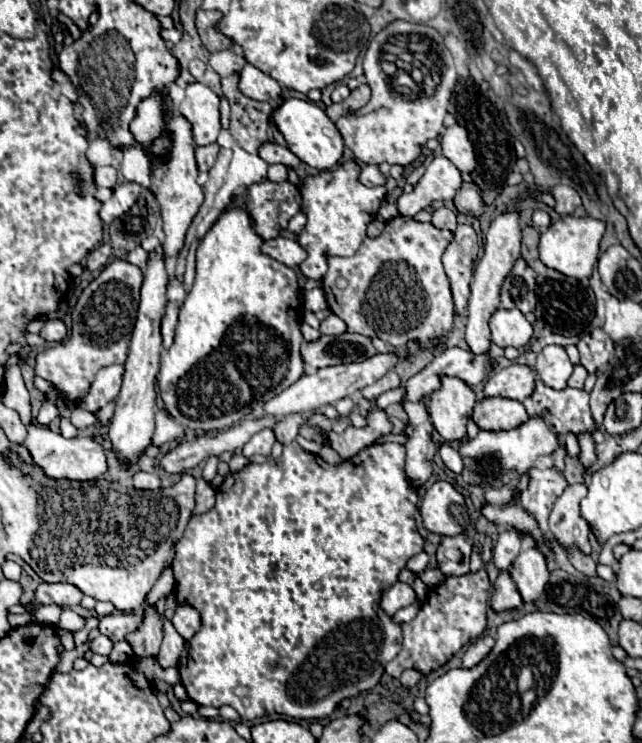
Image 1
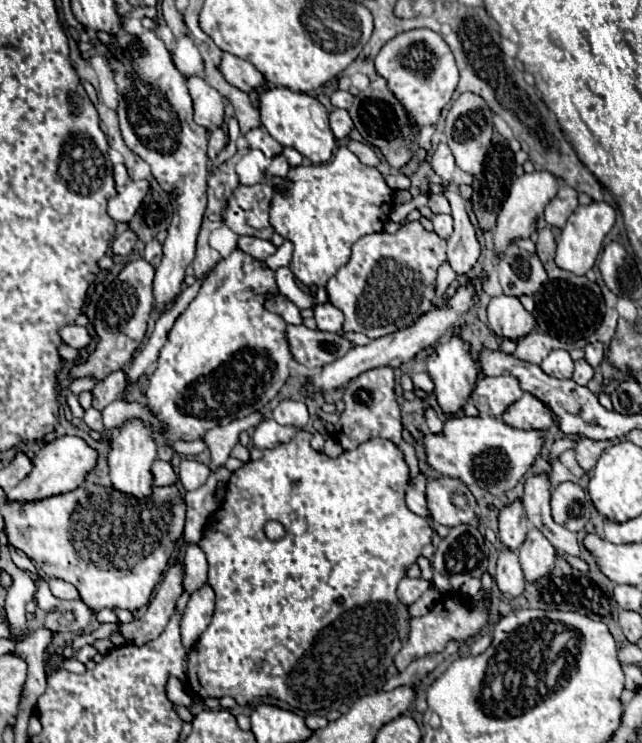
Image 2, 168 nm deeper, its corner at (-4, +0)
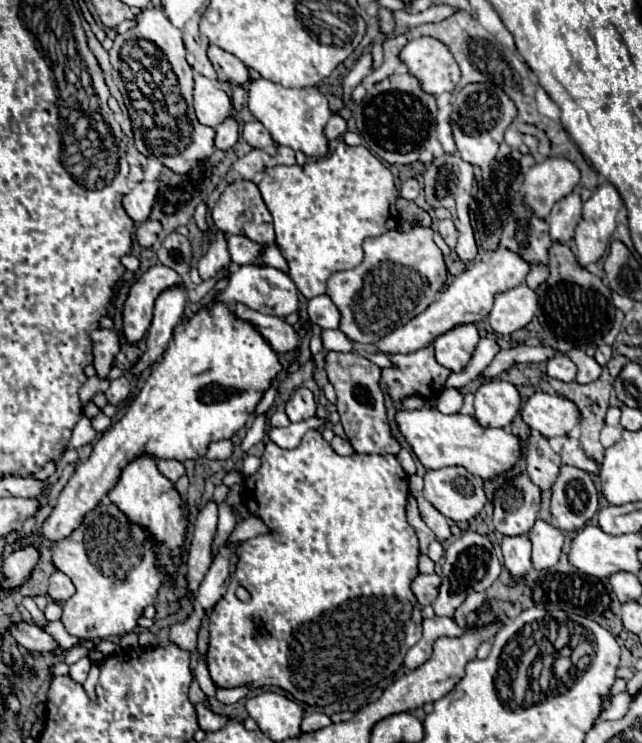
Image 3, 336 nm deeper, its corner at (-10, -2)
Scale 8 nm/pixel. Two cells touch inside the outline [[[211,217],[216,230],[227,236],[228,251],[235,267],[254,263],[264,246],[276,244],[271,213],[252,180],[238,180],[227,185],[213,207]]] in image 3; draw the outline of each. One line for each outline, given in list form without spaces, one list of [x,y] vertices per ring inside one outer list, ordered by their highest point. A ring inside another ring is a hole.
[[[238,180],[227,185],[213,207],[211,217],[216,230],[223,232],[226,236],[244,235],[251,241],[264,246],[276,244],[271,213],[265,206],[257,184],[252,180]]]
[[[229,235],[227,236],[227,243],[232,264],[235,267],[254,263],[257,258],[260,258],[264,248],[264,245],[255,243],[244,235]]]

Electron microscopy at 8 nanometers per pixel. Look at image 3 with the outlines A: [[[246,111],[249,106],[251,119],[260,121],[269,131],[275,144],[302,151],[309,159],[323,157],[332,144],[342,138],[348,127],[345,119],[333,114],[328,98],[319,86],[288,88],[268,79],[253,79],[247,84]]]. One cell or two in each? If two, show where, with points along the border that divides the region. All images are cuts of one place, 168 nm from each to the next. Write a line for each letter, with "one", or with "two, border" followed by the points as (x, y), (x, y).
A: two, border (332, 113), (322, 129), (322, 133), (331, 144)

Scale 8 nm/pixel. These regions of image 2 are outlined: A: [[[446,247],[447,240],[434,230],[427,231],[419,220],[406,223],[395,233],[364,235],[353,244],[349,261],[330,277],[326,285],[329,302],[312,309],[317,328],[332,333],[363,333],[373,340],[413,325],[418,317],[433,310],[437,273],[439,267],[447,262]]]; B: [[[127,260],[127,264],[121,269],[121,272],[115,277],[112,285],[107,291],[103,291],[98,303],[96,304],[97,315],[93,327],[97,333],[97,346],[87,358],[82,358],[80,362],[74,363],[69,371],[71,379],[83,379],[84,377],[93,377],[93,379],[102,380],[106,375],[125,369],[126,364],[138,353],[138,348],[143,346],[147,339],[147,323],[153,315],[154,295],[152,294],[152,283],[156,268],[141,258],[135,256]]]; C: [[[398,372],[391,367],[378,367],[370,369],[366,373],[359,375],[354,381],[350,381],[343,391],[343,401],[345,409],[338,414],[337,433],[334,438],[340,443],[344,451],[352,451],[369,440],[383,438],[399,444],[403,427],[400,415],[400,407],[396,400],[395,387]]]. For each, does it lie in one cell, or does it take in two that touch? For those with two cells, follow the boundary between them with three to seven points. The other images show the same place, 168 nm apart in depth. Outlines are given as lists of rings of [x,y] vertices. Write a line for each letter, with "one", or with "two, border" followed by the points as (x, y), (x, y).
A: two, border (328, 302), (336, 306), (343, 315), (342, 331)
B: one
C: one

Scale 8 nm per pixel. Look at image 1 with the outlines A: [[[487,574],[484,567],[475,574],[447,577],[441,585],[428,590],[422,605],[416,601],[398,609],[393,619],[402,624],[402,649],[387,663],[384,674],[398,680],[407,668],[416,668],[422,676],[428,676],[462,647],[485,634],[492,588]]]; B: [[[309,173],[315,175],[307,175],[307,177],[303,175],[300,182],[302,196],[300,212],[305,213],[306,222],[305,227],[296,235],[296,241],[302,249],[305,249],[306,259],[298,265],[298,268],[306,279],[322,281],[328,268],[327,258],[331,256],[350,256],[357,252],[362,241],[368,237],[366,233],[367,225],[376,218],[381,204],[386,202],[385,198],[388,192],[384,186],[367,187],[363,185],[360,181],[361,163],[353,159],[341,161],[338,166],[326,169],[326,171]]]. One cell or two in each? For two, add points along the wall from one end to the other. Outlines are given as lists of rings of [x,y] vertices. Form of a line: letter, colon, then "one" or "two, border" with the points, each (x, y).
A: two, border (421, 605), (414, 617), (402, 624)
B: one

